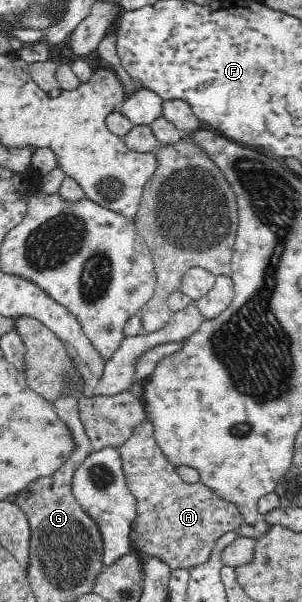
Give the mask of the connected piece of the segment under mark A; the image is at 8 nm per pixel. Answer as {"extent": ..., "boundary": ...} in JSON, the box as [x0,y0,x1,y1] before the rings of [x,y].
{"extent":[119,419,244,569],"boundary":[[[143,419],[133,435],[119,446],[122,470],[136,499],[133,546],[140,556],[159,557],[172,569],[189,569],[209,561],[216,541],[227,532],[237,531],[244,522],[239,508],[221,499],[204,483],[186,483],[167,461],[157,445],[151,422]]]}

